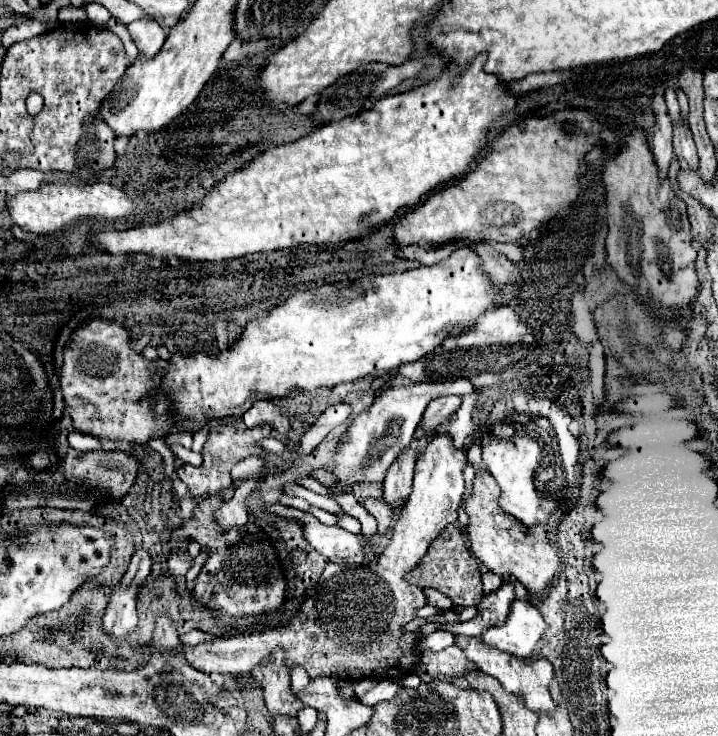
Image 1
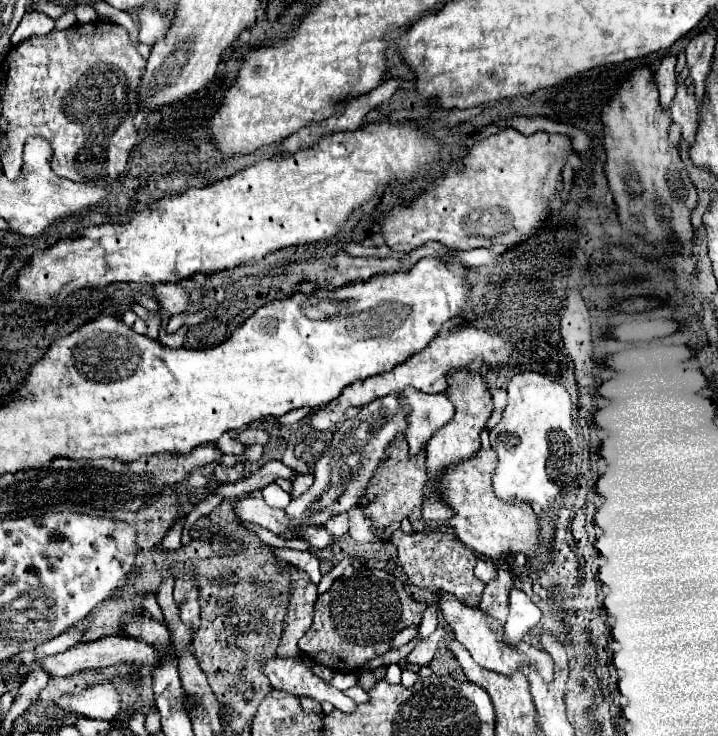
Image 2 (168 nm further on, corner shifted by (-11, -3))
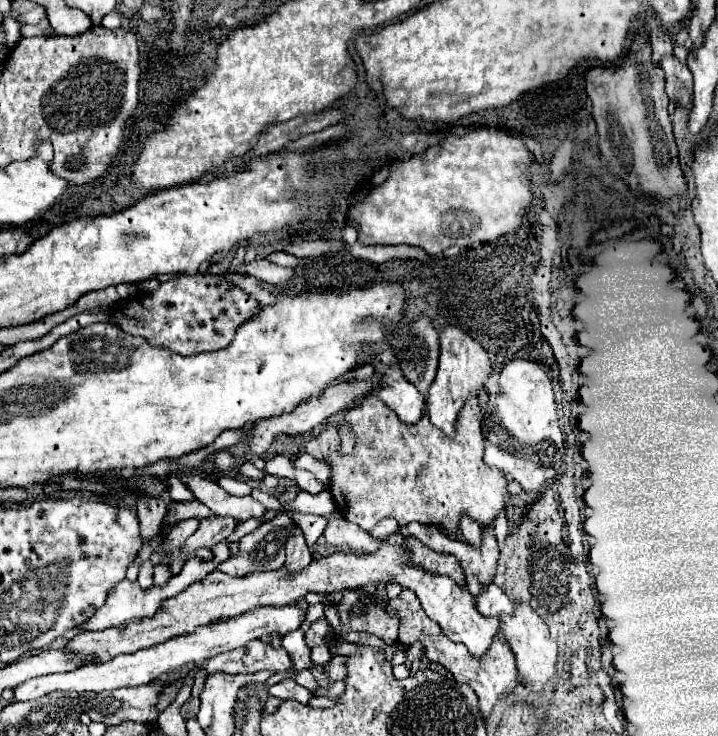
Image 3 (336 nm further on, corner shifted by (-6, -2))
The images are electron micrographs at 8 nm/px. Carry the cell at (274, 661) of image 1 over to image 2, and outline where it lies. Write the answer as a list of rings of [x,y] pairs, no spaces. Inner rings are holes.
[[[291,566],[291,578],[293,578],[293,596],[289,598],[287,618],[283,626],[283,638],[277,648],[279,658],[301,658],[297,640],[307,632],[307,628],[313,624],[313,608],[317,600],[317,586],[309,580],[309,576]]]

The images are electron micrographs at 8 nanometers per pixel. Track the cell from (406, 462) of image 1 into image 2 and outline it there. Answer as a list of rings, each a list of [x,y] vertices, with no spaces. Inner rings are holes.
[[[407,388],[407,392],[403,390],[399,394],[399,398],[407,400],[413,410],[409,414],[409,428],[405,432],[407,444],[409,444],[409,436],[411,436],[411,456],[423,452],[423,448],[427,446],[427,442],[431,440],[433,432],[443,428],[445,424],[449,424],[451,416],[455,414],[455,408],[451,404],[451,400],[445,394],[427,394],[427,392],[419,392],[415,388]]]

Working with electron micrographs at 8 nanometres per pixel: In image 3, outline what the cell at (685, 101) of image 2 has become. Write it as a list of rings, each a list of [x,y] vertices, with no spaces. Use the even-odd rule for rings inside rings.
[[[666,55],[660,61],[662,69],[666,71],[666,93],[672,103],[680,107],[690,107],[692,101],[692,73],[686,65],[678,61],[674,55]]]

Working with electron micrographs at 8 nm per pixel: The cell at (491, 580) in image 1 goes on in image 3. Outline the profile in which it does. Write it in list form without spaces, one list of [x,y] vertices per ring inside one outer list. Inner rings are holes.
[[[462,515],[460,519],[460,537],[464,541],[470,543],[480,543],[480,535],[482,535],[482,527],[478,527],[478,523],[474,523],[474,519],[468,519],[468,515]]]

